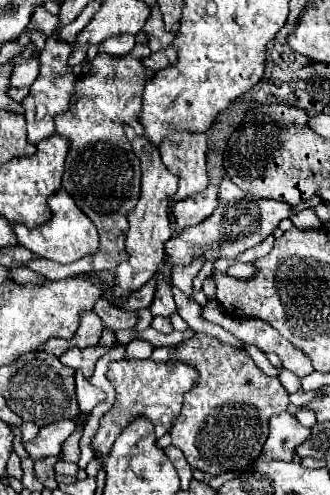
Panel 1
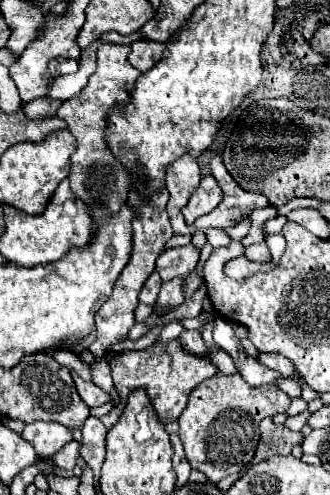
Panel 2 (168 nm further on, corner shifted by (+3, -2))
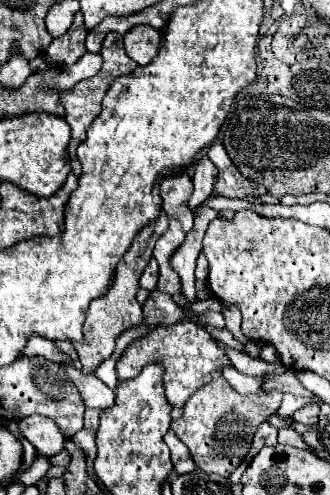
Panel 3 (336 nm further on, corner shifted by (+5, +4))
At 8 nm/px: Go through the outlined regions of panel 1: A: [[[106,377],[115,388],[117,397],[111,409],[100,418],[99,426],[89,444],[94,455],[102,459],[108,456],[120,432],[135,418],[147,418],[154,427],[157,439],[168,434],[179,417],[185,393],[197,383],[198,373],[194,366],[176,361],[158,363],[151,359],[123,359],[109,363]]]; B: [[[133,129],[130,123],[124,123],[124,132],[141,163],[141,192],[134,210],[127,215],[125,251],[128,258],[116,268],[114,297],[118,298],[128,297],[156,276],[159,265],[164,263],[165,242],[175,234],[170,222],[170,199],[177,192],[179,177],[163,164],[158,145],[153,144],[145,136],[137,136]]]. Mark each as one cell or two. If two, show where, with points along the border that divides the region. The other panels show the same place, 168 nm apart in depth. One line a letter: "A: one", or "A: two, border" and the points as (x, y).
A: one
B: one

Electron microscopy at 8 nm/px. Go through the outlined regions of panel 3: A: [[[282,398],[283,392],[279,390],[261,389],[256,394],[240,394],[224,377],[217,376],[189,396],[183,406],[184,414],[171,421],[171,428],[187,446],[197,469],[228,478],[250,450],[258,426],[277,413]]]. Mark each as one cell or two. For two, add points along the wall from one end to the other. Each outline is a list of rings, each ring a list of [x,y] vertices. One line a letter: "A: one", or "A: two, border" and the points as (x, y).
A: one

